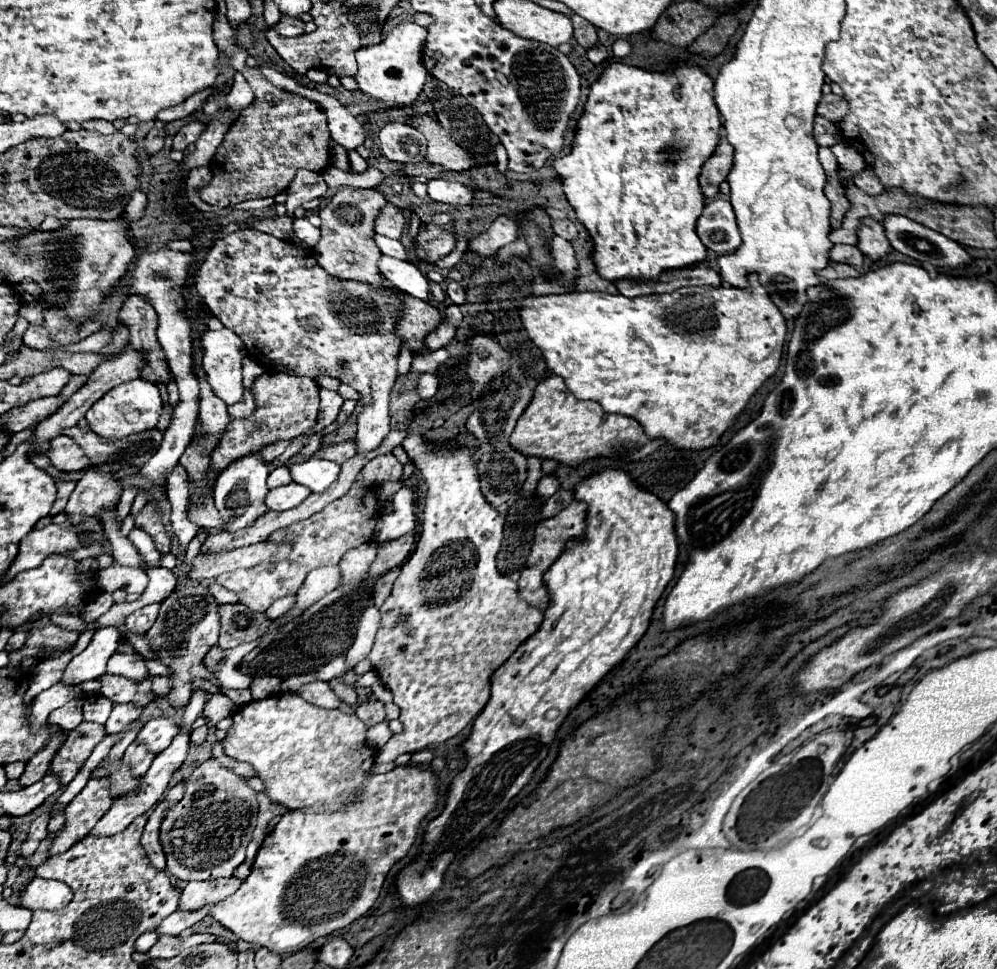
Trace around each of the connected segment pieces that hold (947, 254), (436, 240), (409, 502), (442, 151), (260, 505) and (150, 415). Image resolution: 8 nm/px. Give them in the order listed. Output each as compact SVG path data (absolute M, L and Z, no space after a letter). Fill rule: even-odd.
M887 215L883 219L883 225L885 225L885 235L887 235L891 247L907 257L929 263L933 267L961 267L971 261L971 257L967 255L967 251L959 243L955 243L953 239L949 239L949 237L945 237L945 235L941 235L941 233L905 217L905 215Z
M435 213L433 221L419 229L415 245L417 245L417 257L431 263L451 253L455 249L453 219L445 213Z
M401 487L401 491L393 495L391 513L385 513L377 519L373 539L377 543L389 543L411 533L413 529L415 529L415 493L407 487Z
M413 117L413 127L417 127L427 139L427 161L439 163L449 171L463 171L473 167L475 161L449 137L449 133L429 117Z
M255 455L241 457L241 459L233 461L225 471L219 473L219 477L215 481L213 497L215 497L215 507L219 511L219 517L225 521L223 531L237 533L237 531L249 527L257 517L261 517L267 511L267 505L265 505L265 495L267 495L265 479L267 479L267 475L269 475L267 463L257 459Z
M133 379L129 383L121 383L117 387L113 387L111 391L107 391L89 411L87 411L85 418L89 427L101 435L107 437L111 441L127 437L131 433L141 433L147 429L155 429L157 419L161 415L163 403L159 397L159 391L155 389L153 383L145 381L145 379Z

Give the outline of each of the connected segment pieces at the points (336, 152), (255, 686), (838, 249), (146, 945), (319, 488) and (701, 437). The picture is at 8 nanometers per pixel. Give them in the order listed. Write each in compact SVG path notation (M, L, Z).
M329 139L329 147L331 147L331 165L341 169L341 171L351 171L351 163L349 163L347 151L333 139Z
M273 675L255 677L249 691L251 691L253 699L265 699L273 693L279 693L281 691L281 677L273 677Z
M833 245L831 251L829 251L829 257L831 257L831 261L849 263L853 267L863 265L863 253L853 245Z
M155 931L143 933L143 935L137 939L137 943L135 943L135 951L137 951L137 953L147 953L147 951L155 945L157 939L159 939L159 935L157 935Z
M309 459L305 463L291 465L291 477L313 493L323 493L337 481L339 465L327 459Z
M749 273L747 283L749 283L747 289L721 283L717 287L681 287L673 293L643 295L643 297L633 297L633 299L623 297L621 293L609 295L609 293L573 293L573 291L565 291L559 295L525 297L521 303L521 319L523 319L523 325L529 337L545 355L549 371L553 375L563 377L567 383L567 389L577 399L591 399L591 401L597 401L607 413L619 413L619 415L629 415L637 419L649 437L663 437L673 447L699 451L699 449L707 449L717 443L723 431L727 431L733 425L735 417L743 411L749 397L763 385L767 377L771 377L777 371L779 361L781 361L783 343L787 335L787 321L781 315L781 311L777 311L777 305L769 299L769 293L765 291L765 287L761 287L757 273Z

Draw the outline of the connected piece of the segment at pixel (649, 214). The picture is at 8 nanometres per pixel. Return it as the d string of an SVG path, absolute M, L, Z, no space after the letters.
M689 61L677 63L677 67L667 69L667 71L649 71L649 69L641 69L641 67L633 67L633 65L625 65L625 63L609 63L603 69L601 77L589 85L589 97L587 97L581 117L577 119L577 129L573 135L571 151L563 157L555 157L551 163L563 183L563 193L565 193L567 201L571 203L571 207L577 213L577 219L585 225L585 229L589 231L589 235L593 239L591 259L597 267L597 273L603 279L607 279L611 283L621 281L621 279L657 279L663 271L693 267L707 259L707 247L697 237L695 225L697 225L697 219L705 207L705 199L699 189L699 173L701 173L703 163L713 155L713 151L719 143L719 137L721 137L721 129L723 129L721 113L717 111L715 99L711 95L713 87L715 87L715 83L713 83L707 67L695 65Z

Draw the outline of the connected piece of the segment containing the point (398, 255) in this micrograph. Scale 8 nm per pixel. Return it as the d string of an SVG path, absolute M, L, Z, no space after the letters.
M377 235L377 245L379 245L379 249L381 249L383 255L395 257L395 259L409 259L409 251L401 245L401 241Z

